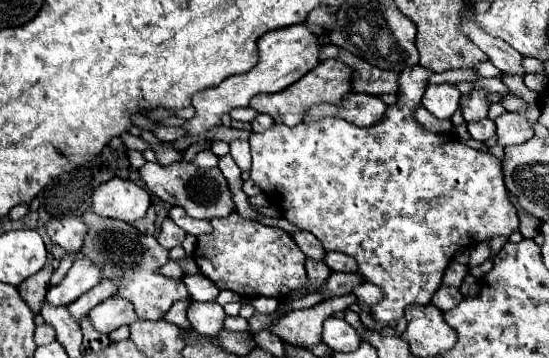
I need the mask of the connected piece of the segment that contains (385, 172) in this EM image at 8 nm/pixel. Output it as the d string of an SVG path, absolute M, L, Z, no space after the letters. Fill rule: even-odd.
M413 66L413 68L405 68L401 74L399 74L399 92L397 92L397 104L389 106L387 108L387 114L383 116L383 120L375 126L369 126L369 128L359 128L347 120L341 120L341 118L323 118L319 122L313 122L313 124L297 124L293 128L285 126L285 124L275 124L273 128L261 132L261 134L251 134L249 138L249 144L251 144L251 156L253 156L253 166L251 166L251 180L269 196L271 204L275 204L283 216L287 214L287 220L303 230L311 230L323 244L323 248L327 252L343 252L343 254L349 254L357 260L359 264L359 274L379 286L383 292L385 292L385 298L371 308L371 312L377 316L377 320L381 322L387 322L387 324L395 324L397 320L403 318L405 314L405 308L411 306L411 304L429 304L431 302L431 296L435 294L435 290L442 285L442 278L444 272L454 258L456 251L463 246L469 246L471 238L475 242L489 242L491 238L495 236L509 236L513 234L517 228L519 228L519 218L515 214L515 206L509 202L509 196L507 196L507 190L505 190L505 184L503 184L503 172L501 172L501 164L499 160L489 154L489 152L479 152L479 150L473 150L469 148L467 144L455 140L455 138L447 138L443 134L435 134L435 132L429 132L425 130L415 118L415 110L421 106L421 98L423 98L423 92L427 88L427 80L433 72L423 68L423 66Z

